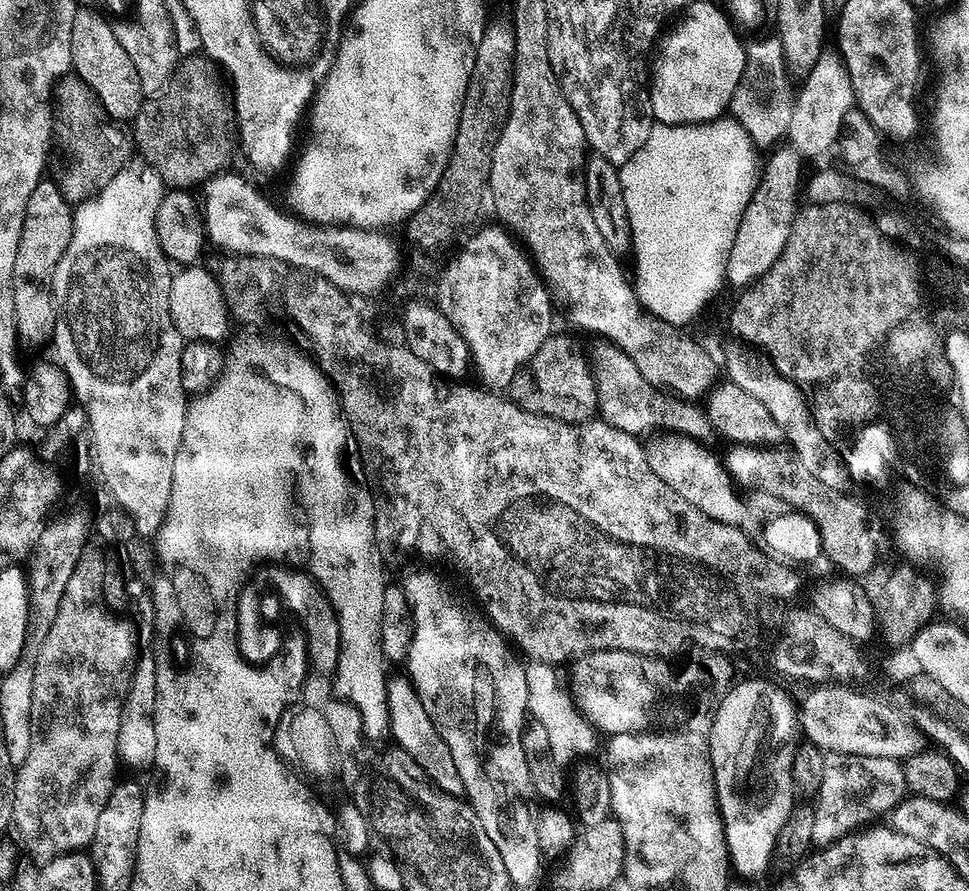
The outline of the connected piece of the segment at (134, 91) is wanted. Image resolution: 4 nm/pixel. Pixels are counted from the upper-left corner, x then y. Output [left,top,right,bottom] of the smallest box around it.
[70,6,146,121]

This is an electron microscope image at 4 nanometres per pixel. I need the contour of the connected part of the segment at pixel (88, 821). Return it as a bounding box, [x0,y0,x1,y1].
[12,546,138,862]

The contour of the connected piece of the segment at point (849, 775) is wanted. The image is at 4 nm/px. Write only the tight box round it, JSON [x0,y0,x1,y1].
[812,752,906,850]

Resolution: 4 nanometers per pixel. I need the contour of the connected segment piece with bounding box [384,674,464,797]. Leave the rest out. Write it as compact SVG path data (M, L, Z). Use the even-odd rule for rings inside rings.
M407 675L396 676L388 684L384 692L384 704L388 707L388 724L392 727L395 747L405 752L416 763L417 769L425 780L430 781L439 792L447 796L464 796L462 778L458 778L458 766L454 766L454 758L450 755L450 746L442 742L434 722L426 714L422 702Z

